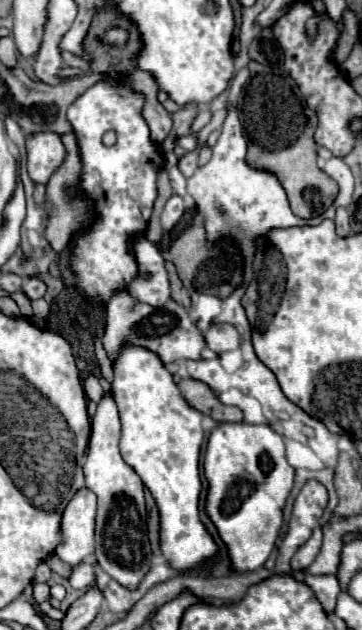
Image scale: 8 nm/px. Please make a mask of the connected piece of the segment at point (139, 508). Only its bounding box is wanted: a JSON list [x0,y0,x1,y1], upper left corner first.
[83,395,153,589]

